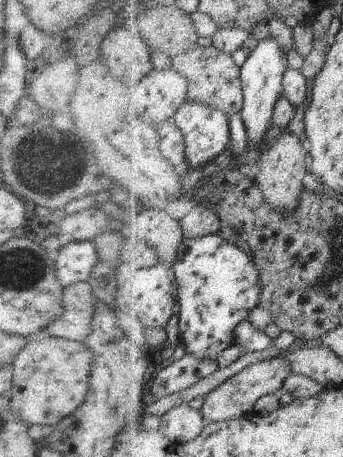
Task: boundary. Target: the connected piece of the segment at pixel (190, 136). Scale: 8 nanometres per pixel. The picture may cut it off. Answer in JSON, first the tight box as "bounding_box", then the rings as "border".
{"bounding_box":[176,102,231,169],"border":[[[187,102],[176,114],[176,123],[183,131],[186,138],[186,155],[190,166],[194,169],[205,168],[215,162],[227,148],[230,148],[231,126],[229,126],[229,116],[219,109],[213,109],[210,105],[203,103]]]}

